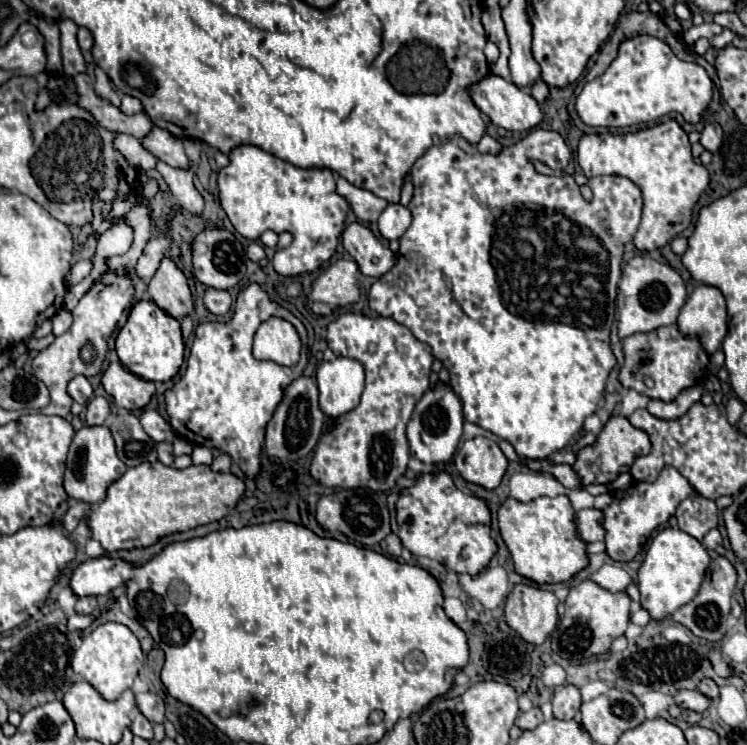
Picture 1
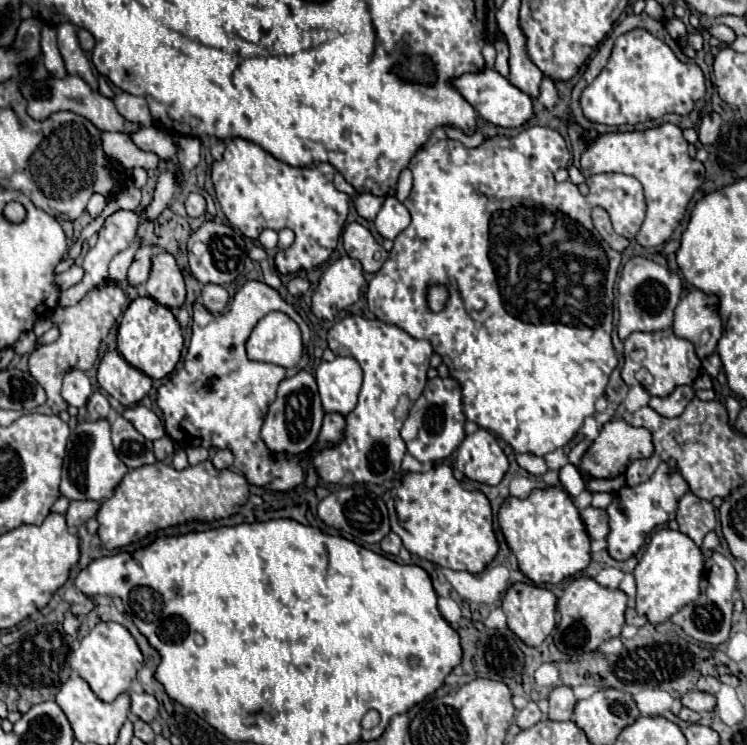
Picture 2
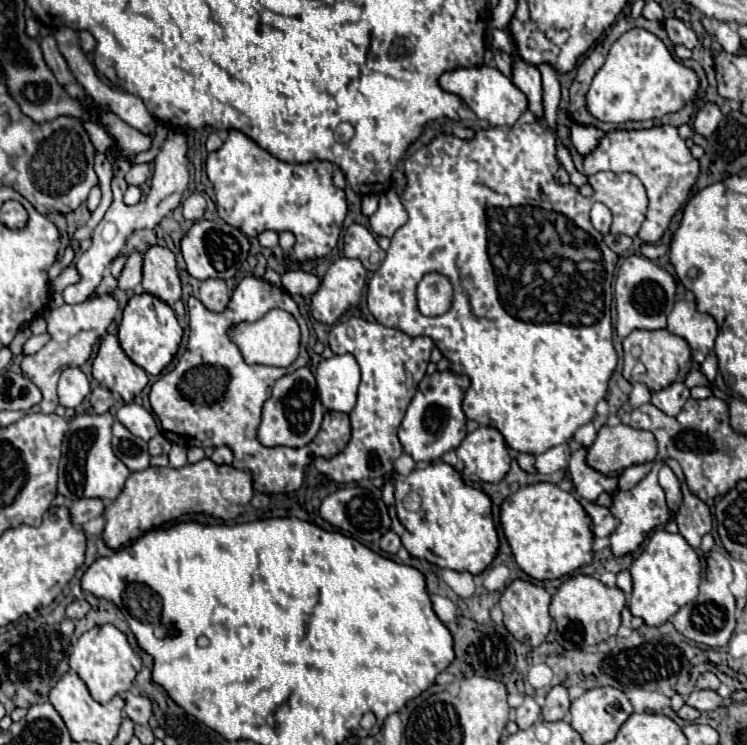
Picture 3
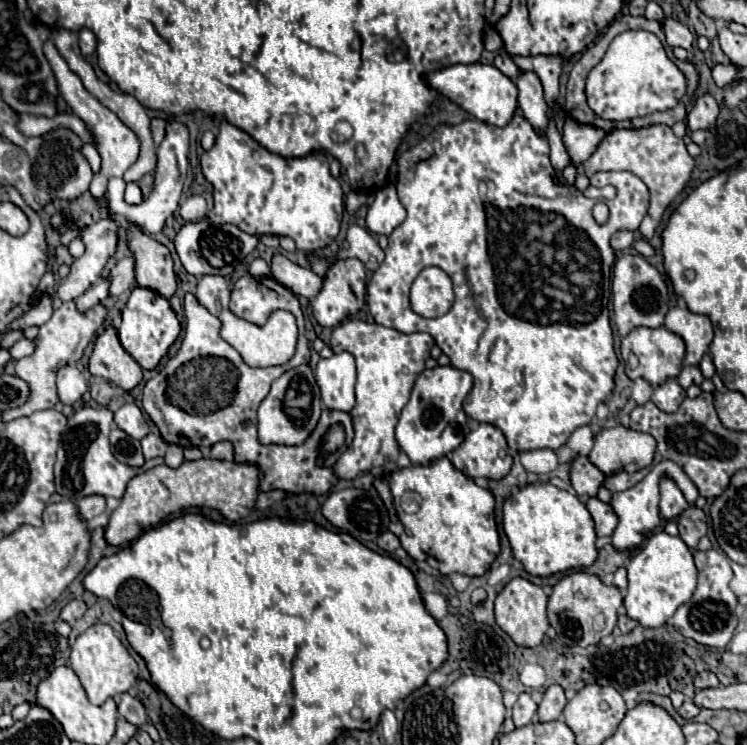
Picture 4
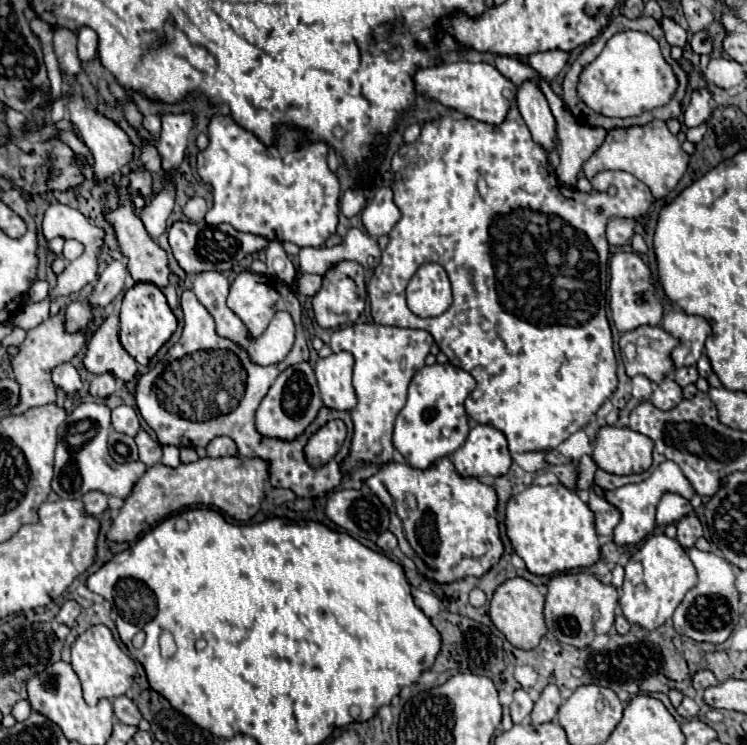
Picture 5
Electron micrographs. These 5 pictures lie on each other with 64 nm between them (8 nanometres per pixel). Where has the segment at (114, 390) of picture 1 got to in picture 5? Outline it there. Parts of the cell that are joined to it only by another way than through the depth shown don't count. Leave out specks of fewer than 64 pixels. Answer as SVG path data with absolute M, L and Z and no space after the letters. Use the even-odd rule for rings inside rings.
M110 316L90 338L84 366L92 374L112 372L118 380L130 382L138 374L136 360L122 348L118 340L118 320Z

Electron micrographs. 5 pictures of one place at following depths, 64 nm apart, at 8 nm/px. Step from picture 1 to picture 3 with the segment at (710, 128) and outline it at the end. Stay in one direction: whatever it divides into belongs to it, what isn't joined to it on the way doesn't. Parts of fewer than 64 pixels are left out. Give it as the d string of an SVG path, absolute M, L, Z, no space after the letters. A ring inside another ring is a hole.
M706 104L704 108L698 110L696 114L696 122L694 122L694 132L708 138L712 136L712 132L716 132L718 122L722 118L722 112L718 110L716 104Z

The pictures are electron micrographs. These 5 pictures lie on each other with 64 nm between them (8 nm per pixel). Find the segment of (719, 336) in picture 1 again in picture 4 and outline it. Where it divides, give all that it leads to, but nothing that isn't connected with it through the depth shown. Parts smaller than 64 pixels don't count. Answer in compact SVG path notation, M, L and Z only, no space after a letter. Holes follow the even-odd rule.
M686 306L670 308L664 326L686 342L684 364L698 364L714 338L714 326L708 316L694 314Z

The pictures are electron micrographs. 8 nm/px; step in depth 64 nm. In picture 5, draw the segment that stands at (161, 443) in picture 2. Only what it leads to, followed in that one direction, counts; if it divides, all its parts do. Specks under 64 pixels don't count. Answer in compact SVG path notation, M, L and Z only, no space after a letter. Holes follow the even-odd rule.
M138 432L136 436L136 444L138 444L138 452L140 452L140 460L146 464L146 466L152 466L156 462L160 462L162 458L162 444L152 438L148 432Z

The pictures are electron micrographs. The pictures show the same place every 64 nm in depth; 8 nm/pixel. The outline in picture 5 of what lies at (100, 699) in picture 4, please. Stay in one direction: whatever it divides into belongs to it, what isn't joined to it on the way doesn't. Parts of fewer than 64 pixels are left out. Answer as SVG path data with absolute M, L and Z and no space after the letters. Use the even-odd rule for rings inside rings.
M98 624L88 628L84 634L80 634L72 646L72 668L78 674L84 690L84 700L92 706L98 704L98 700L108 698L114 700L130 690L136 676L136 664L134 660L118 646L114 640L110 628Z

